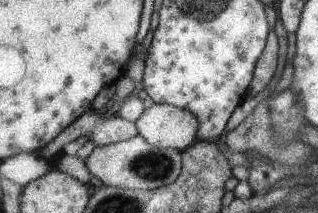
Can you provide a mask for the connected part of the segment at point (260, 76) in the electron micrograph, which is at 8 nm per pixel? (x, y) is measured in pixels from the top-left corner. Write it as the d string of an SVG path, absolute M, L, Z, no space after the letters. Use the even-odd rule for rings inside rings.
M274 24L270 28L267 35L267 42L264 51L258 58L256 67L254 68L254 79L248 86L248 97L252 98L262 91L271 81L278 65L278 53L280 53L278 35L274 31Z

